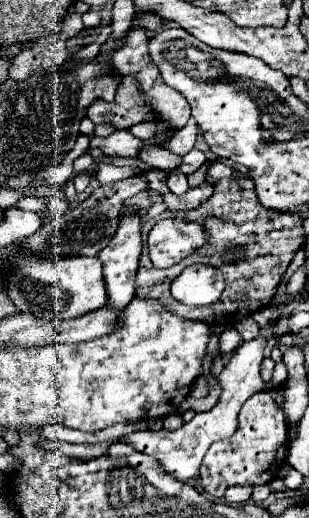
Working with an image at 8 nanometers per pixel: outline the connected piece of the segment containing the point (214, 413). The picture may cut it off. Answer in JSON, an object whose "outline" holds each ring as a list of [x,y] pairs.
{"outline":[[[259,335],[253,341],[243,341],[239,345],[239,349],[235,349],[231,353],[229,363],[223,367],[221,375],[217,377],[217,381],[223,389],[223,395],[211,411],[197,413],[189,423],[183,423],[179,429],[173,429],[173,431],[169,431],[165,427],[159,431],[145,429],[145,431],[137,431],[137,433],[123,437],[123,441],[133,445],[137,451],[143,451],[143,453],[155,457],[171,477],[175,477],[179,481],[187,481],[187,479],[195,477],[209,445],[221,441],[221,439],[229,439],[237,429],[237,413],[239,413],[241,405],[253,393],[265,389],[265,383],[259,375],[259,365],[263,361],[263,345],[265,345],[265,337]]]}

